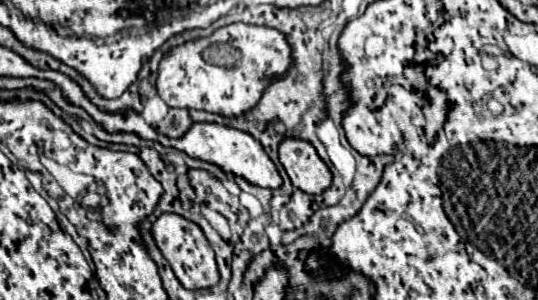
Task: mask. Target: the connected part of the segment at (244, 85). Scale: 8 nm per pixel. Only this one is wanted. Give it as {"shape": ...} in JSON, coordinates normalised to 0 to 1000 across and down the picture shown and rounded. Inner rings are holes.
{"shape":[[[431,77],[401,97],[390,123],[357,130],[320,157],[297,203],[290,290],[312,357],[379,363],[431,390],[472,357],[498,270],[535,237],[539,210],[539,150],[520,103]],[[387,163],[401,163],[401,177]]]}

